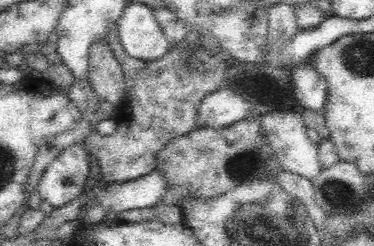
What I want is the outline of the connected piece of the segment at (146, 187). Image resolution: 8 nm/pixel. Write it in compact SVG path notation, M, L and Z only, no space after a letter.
M155 168L145 176L126 183L113 183L100 191L98 205L103 206L104 212L108 214L119 214L135 208L151 208L167 194L166 188L167 183L162 172Z

